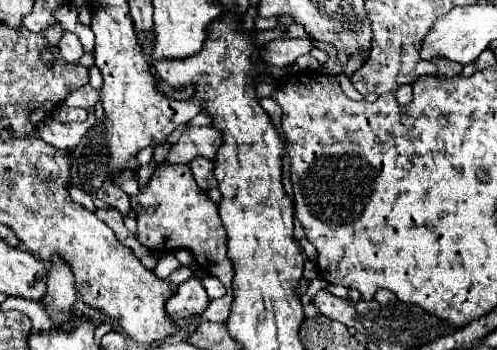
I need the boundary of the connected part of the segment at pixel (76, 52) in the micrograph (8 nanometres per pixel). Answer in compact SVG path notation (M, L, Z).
M63 32L61 40L59 40L59 50L61 50L61 56L65 62L79 62L81 54L83 54L83 46L79 42L79 38L73 34L73 32Z

